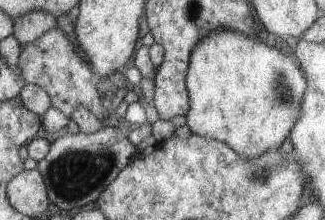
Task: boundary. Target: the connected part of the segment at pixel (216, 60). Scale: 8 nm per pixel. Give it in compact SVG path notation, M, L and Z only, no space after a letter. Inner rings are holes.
M212 30L196 42L188 56L185 86L188 90L190 108L185 115L190 133L219 142L224 142L243 158L260 156L266 150L280 148L298 118L298 106L306 89L303 72L290 62L277 47L267 47L254 37L236 30Z

